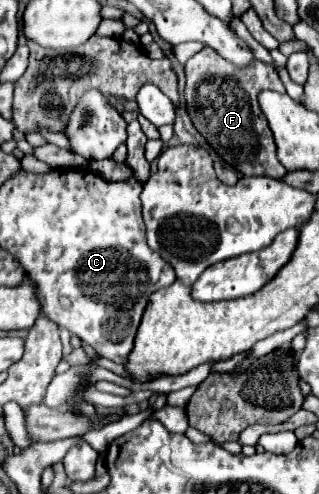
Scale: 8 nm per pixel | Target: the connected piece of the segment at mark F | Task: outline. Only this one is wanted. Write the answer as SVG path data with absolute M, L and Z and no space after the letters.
M202 48L198 54L194 54L186 62L184 70L186 112L208 146L218 152L224 162L232 162L232 166L244 176L284 178L286 170L276 158L272 130L268 128L268 122L258 106L258 94L262 90L286 92L278 72L260 60L252 60L252 64L244 68L236 68L236 64L228 64L228 60L224 60L220 54L212 52L212 48Z

